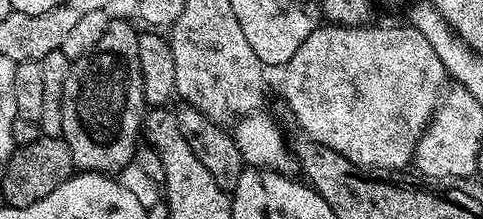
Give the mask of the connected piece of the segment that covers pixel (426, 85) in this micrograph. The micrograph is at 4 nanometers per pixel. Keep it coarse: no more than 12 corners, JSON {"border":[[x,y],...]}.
{"border":[[321,23],[283,66],[300,132],[413,160],[447,74],[412,25]]}

